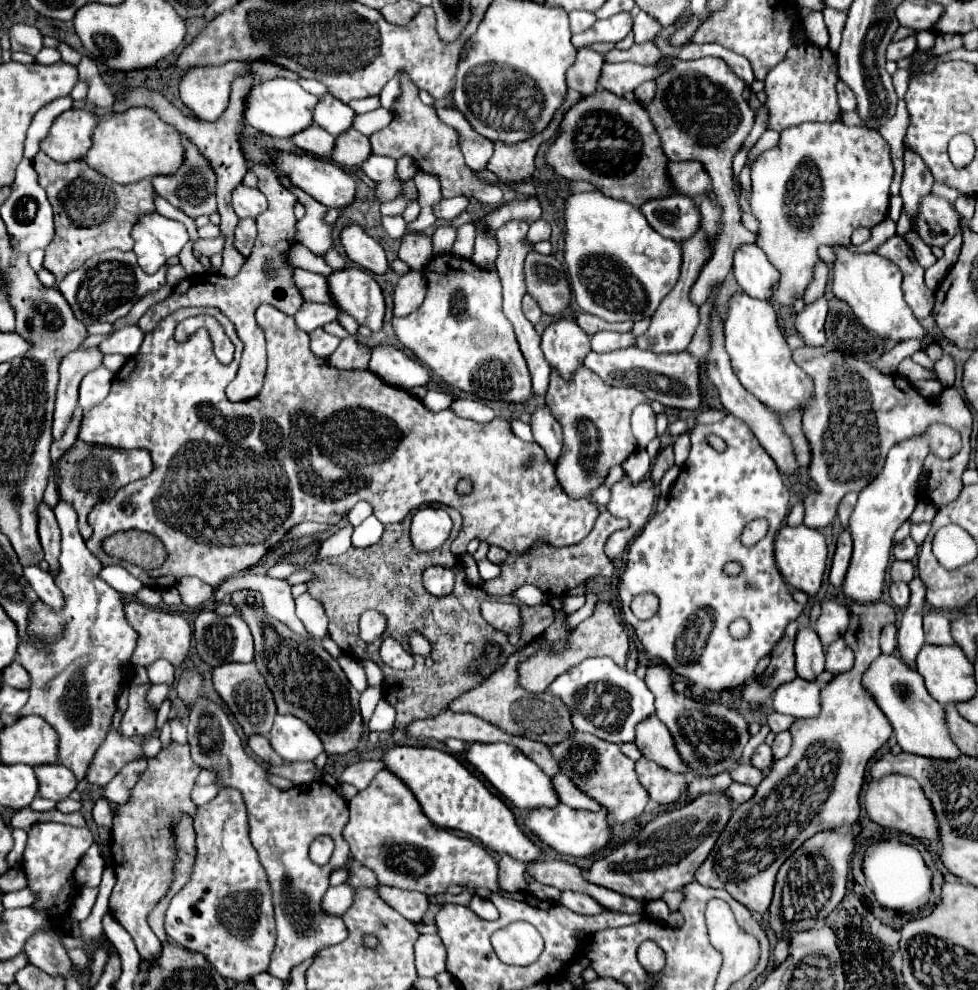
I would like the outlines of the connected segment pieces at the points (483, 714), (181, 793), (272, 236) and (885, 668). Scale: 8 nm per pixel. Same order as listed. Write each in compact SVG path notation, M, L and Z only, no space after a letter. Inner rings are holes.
M531 642L525 648L521 648L503 666L499 666L485 682L481 682L471 692L465 692L463 696L455 698L449 704L449 708L453 712L475 714L475 716L491 722L493 726L501 728L503 732L523 736L523 738L531 738L531 740L539 740L539 742L543 742L547 746L565 740L569 736L569 732L573 730L571 720L569 720L569 710L565 708L565 704L557 696L553 696L549 692L543 692L543 694L525 692L517 682L515 666L519 662L523 662L527 656L531 656L535 650L537 650L537 642Z
M173 742L169 750L161 750L153 760L149 760L147 770L131 790L131 800L125 806L119 806L115 816L111 852L117 884L109 898L109 912L115 916L117 908L119 924L133 936L141 958L149 962L161 954L161 942L151 932L147 914L165 896L173 880L173 824L179 812L187 812L191 816L195 814L195 804L191 802L189 794L199 772L201 768L195 766L189 756L189 746Z
M255 164L253 172L259 176L257 188L267 196L269 206L267 206L265 212L261 212L255 218L259 234L257 234L257 240L255 240L255 248L253 248L251 256L245 260L241 272L235 278L225 278L221 274L213 276L211 272L189 276L189 278L181 280L175 286L171 296L167 296L165 300L153 304L143 314L143 318L139 320L139 328L143 332L149 332L151 328L155 328L155 324L159 320L163 320L171 312L175 312L179 308L185 308L185 306L215 306L225 316L229 316L229 320L237 328L237 336L245 344L243 358L241 358L241 364L239 364L239 372L237 372L235 380L229 382L229 386L226 388L226 396L231 402L243 402L243 400L255 398L261 392L261 386L263 386L263 378L265 378L265 338L263 338L261 328L255 324L257 306L271 304L271 306L277 306L277 310L294 316L303 304L301 294L293 286L293 278L291 278L293 268L279 262L279 254L285 252L295 242L295 224L297 224L297 220L293 216L295 196L285 186L281 186L281 182L279 182L275 170L271 168L271 164ZM275 260L277 260L277 264L273 264Z
M881 654L863 674L863 688L867 694L871 694L875 704L891 722L897 744L901 746L903 752L933 756L933 758L957 758L961 754L959 748L949 738L943 704L931 698L931 694L923 684L923 676L919 676L915 670L909 670L899 660L899 656Z

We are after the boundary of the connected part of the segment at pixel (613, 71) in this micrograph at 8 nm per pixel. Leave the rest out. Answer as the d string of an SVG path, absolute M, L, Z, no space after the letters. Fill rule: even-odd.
M605 62L603 72L599 76L599 86L613 94L623 96L635 90L639 84L643 84L643 80L655 79L668 68L666 62L659 62L657 66L642 66L635 62L619 62L619 64Z

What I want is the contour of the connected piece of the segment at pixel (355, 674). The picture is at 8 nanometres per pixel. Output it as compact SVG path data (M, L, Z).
M341 654L341 656L337 658L337 662L339 662L339 666L343 668L343 672L347 674L349 682L351 682L359 692L363 692L363 690L367 688L367 682L357 682L357 680L363 678L363 664L361 664L359 660L351 658L349 654Z

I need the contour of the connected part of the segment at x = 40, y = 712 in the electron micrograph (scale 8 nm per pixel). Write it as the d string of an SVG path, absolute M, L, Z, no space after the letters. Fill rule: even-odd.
M67 502L55 506L55 516L61 528L61 574L55 584L65 596L65 608L55 614L41 600L33 606L35 616L29 632L49 640L49 654L35 650L31 644L19 642L21 664L31 676L31 698L17 716L43 716L65 742L65 758L59 758L77 780L85 780L87 768L99 750L99 744L111 730L111 718L117 712L115 692L125 682L131 652L137 642L137 632L123 616L123 598L107 586L97 574L101 562L87 550L85 540L77 530L77 514Z

